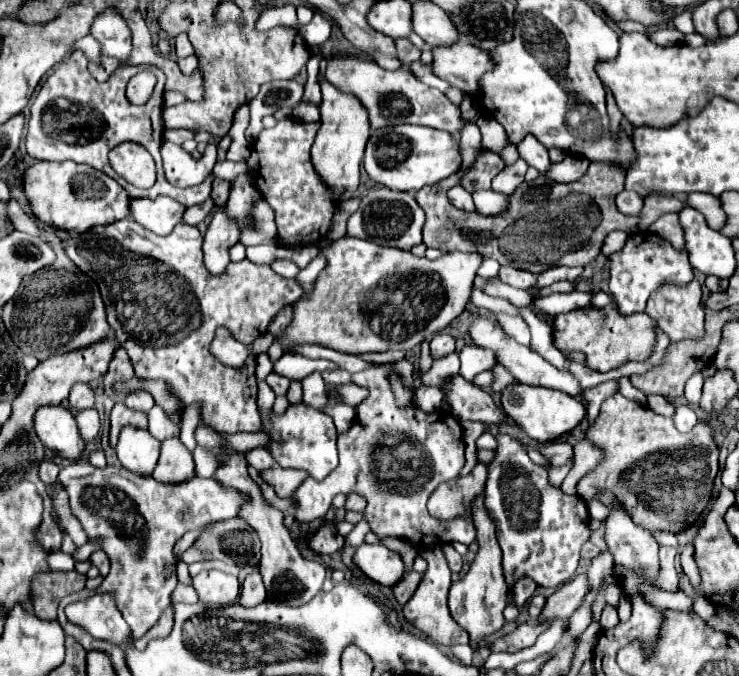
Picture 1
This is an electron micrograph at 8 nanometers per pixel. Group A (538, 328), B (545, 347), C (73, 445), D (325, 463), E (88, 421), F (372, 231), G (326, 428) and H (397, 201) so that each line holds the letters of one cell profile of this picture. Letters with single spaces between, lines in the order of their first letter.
A B
C
D G
E
F H

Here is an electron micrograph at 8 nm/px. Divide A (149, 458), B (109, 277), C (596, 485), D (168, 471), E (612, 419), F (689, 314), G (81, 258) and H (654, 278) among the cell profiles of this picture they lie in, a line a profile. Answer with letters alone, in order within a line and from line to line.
A
B G
C E
D
F
H

